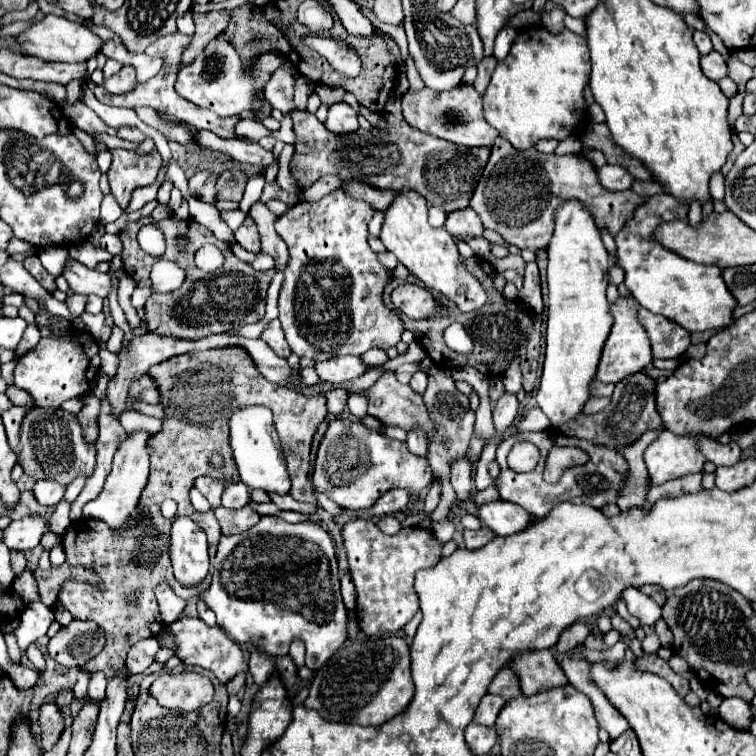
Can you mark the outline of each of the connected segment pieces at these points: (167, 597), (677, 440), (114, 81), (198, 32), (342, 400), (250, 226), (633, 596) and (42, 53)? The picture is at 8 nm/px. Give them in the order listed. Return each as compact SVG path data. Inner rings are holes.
M159 584L155 588L155 596L157 596L157 602L159 602L163 622L173 624L181 616L183 608L185 608L185 600L175 596L175 592L167 584Z
M663 430L645 450L651 484L663 484L667 480L703 472L705 462L707 460L699 450L697 436L675 436L673 432Z
M121 72L119 76L111 76L109 80L103 82L103 88L107 88L109 92L113 94L125 94L125 92L131 92L135 86L137 86L137 80L131 76L131 80L125 80L123 78L125 72Z
M209 10L209 12L193 12L195 20L195 40L191 42L191 48L183 54L183 64L189 64L211 40L211 36L223 32L231 20L231 10Z
M331 390L331 392L325 392L325 396L327 396L327 408L329 408L329 412L331 414L335 414L335 416L341 416L343 414L343 410L347 408L347 392L343 392L343 390Z
M251 216L245 218L245 222L235 230L235 240L249 252L257 254L261 250L261 244L259 244L259 232L255 228L255 222L251 220Z
M629 586L623 590L623 600L627 602L627 608L629 612L641 620L641 624L647 624L647 626L655 626L657 620L661 620L661 606L657 602L653 602L649 596L641 594L637 588Z
M47 14L41 22L33 24L29 30L19 34L19 42L23 52L51 62L87 62L89 58L99 54L103 46L103 40L95 36L89 28L55 14Z

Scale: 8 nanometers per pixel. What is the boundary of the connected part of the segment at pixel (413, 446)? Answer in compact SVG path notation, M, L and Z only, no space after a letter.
M411 430L409 432L409 440L407 440L407 446L413 454L421 456L421 458L427 458L427 442L423 440L423 436L419 436L419 432Z

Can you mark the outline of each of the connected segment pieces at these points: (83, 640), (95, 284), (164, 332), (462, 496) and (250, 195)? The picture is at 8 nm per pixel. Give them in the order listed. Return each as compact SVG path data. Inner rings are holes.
M73 620L49 640L47 652L55 662L67 668L79 668L87 660L97 656L103 646L105 634L95 622Z
M71 260L71 268L67 268L65 278L75 294L97 294L107 298L111 292L111 276L101 274L97 270L85 268L83 264Z
M173 218L157 222L157 228L165 232L167 236L167 252L163 258L177 262L185 270L185 282L179 290L161 294L153 292L151 298L145 304L147 310L147 320L149 320L149 330L161 336L175 336L183 340L199 340L209 334L219 334L219 332L231 332L233 328L241 328L245 324L253 324L263 320L265 316L265 300L267 300L267 288L275 276L275 268L257 272L251 264L241 262L229 248L229 244L217 240L213 232L195 220L185 220L185 222L175 222ZM185 236L187 244L185 248L177 246L177 238ZM207 242L221 244L221 252L225 256L223 268L217 272L203 272L195 266L193 256L197 252L197 246L203 246Z
M461 458L457 462L453 462L451 466L451 484L457 492L457 500L459 502L467 502L471 498L473 492L473 476L471 476L471 466L467 462L467 458Z
M253 176L249 182L247 182L247 188L245 188L245 194L243 194L243 200L239 202L239 208L249 212L251 204L259 200L261 192L263 192L263 186L265 186L265 176Z

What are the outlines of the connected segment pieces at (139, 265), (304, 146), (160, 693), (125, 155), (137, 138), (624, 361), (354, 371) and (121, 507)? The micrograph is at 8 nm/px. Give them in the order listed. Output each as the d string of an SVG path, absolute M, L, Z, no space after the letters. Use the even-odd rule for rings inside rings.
M141 218L139 222L135 224L127 224L121 232L119 232L119 238L123 242L123 252L121 252L121 258L123 258L123 266L125 266L125 272L135 280L137 286L151 286L151 278L149 278L149 272L151 272L151 266L159 260L159 258L153 258L149 254L145 254L137 242L137 230L143 226L143 224L151 224L151 218Z
M285 62L267 82L265 98L271 102L273 108L279 108L283 114L291 114L293 118L299 142L295 144L291 172L303 190L325 174L339 174L343 180L363 180L375 184L375 188L417 190L427 202L439 204L445 212L469 206L471 192L479 182L491 148L459 146L411 128L399 114L399 98L391 98L385 108L387 122L391 124L389 130L373 128L365 132L359 128L357 132L345 136L331 136L325 124L321 124L313 114L309 114L307 110L297 110L293 106L293 84L293 64Z
M160 674L149 690L161 706L179 708L181 712L197 710L211 702L213 684L207 676L201 674ZM164 683L164 688L163 684Z
M111 150L111 154L113 160L107 172L111 194L117 198L119 206L127 210L133 190L155 180L161 166L161 156L159 152L151 156L139 156L133 150Z
M119 128L117 136L123 140L129 140L129 142L139 142L139 144L145 140L145 134L139 128Z
M619 296L611 306L613 306L615 324L613 324L611 336L603 348L603 356L601 356L599 370L597 370L597 380L617 384L627 376L637 374L641 368L647 368L647 364L651 364L651 360L653 360L653 350L651 350L651 340L647 336L647 330L641 326L641 322L637 318L641 306L635 302L635 298Z
M337 356L335 360L317 362L315 370L323 382L343 382L363 376L367 366L359 356Z
M137 430L127 434L127 438L121 442L121 446L115 452L113 458L113 468L105 480L103 490L99 492L97 498L93 498L91 502L87 502L83 506L83 516L85 518L99 518L103 522L107 522L113 532L125 532L129 528L129 524L133 520L139 520L133 516L133 512L137 510L141 492L147 484L147 476L149 476L149 452L147 452L147 442L149 442L151 434L147 430Z

